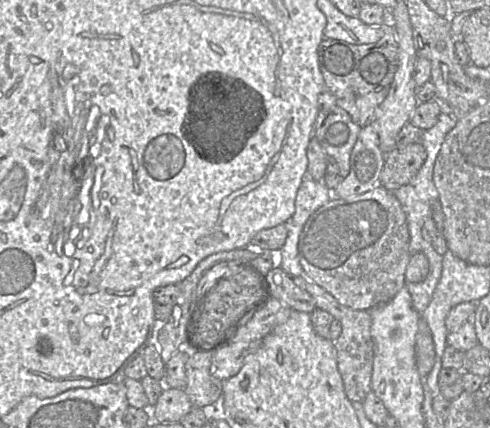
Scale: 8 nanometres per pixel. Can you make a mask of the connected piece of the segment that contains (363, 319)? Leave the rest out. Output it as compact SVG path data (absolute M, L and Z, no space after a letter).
M305 276L293 278L295 283L306 290L315 300L316 308L329 312L342 325L342 332L335 340L336 360L343 380L347 397L352 401L363 402L372 391L372 375L374 363L374 343L371 335L372 318L369 310L355 310L338 302L321 286Z

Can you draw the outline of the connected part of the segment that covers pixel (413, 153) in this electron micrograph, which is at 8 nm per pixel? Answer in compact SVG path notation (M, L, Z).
M420 141L395 147L385 155L380 186L393 191L408 184L419 172L426 158L426 150Z

